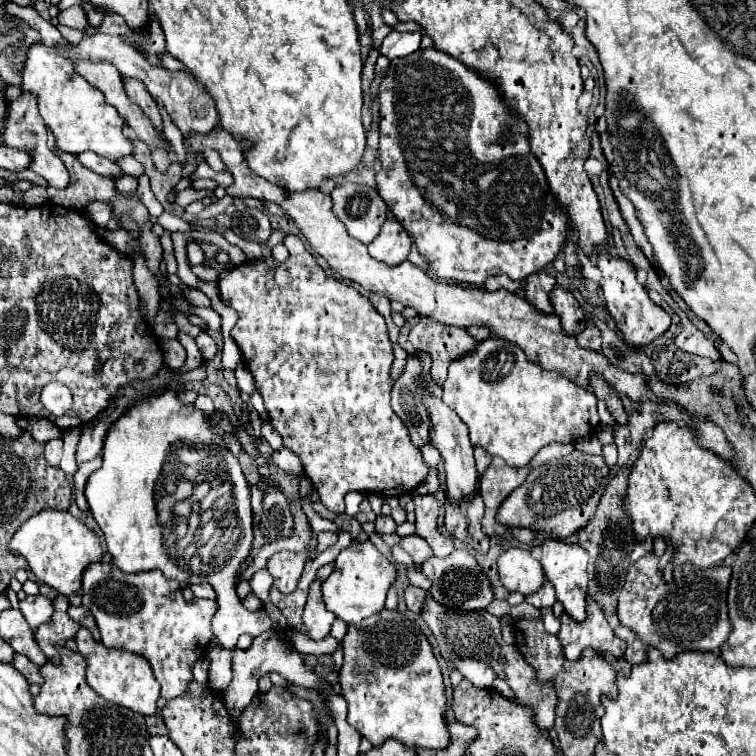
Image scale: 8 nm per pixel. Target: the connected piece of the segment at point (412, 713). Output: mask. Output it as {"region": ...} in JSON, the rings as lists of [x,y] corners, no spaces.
{"region":[[[383,609],[381,613],[373,615],[371,639],[365,639],[365,635],[351,625],[341,645],[343,645],[345,661],[339,671],[339,683],[341,683],[341,695],[347,701],[347,709],[349,709],[347,721],[351,727],[355,727],[373,745],[381,745],[385,739],[397,739],[409,747],[443,749],[449,743],[447,725],[443,721],[445,687],[443,687],[441,669],[431,651],[427,637],[421,633],[417,623],[413,623],[399,611]]]}

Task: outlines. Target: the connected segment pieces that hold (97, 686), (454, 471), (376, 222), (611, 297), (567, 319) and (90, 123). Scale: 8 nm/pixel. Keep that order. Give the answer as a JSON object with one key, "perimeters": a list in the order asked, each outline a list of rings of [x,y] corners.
{"perimeters":[[[[81,627],[75,635],[79,653],[85,657],[87,661],[87,683],[89,687],[99,693],[101,697],[105,697],[107,701],[121,705],[121,707],[129,707],[135,713],[141,715],[153,715],[157,711],[157,699],[159,699],[159,685],[157,679],[153,677],[151,665],[149,661],[145,661],[145,657],[137,655],[137,653],[129,653],[123,649],[109,649],[103,643],[97,643],[89,629]]],[[[421,383],[421,391],[423,391],[423,403],[425,403],[425,407],[429,411],[429,419],[431,419],[431,443],[441,451],[441,457],[445,463],[447,501],[461,503],[463,499],[469,499],[469,497],[473,497],[473,493],[477,493],[477,467],[475,467],[475,459],[473,459],[473,447],[471,447],[469,435],[467,435],[467,425],[457,417],[457,413],[453,413],[447,405],[443,405],[441,399],[431,397],[423,383]]],[[[343,183],[329,195],[333,199],[335,217],[343,221],[353,239],[367,245],[379,235],[379,229],[387,219],[387,205],[375,189],[357,183]]],[[[601,253],[599,255],[599,271],[601,271],[601,289],[605,295],[609,315],[617,323],[621,337],[631,347],[643,347],[645,343],[655,341],[669,329],[669,325],[671,325],[669,313],[649,299],[647,289],[643,285],[639,285],[635,279],[635,271],[633,271],[631,263],[611,257],[609,253]]],[[[555,287],[551,293],[551,305],[555,309],[555,315],[561,319],[561,327],[567,335],[577,335],[581,331],[581,319],[583,319],[583,311],[579,307],[579,303],[575,301],[575,297],[565,291],[563,287]]],[[[41,43],[33,45],[25,57],[25,67],[21,71],[21,91],[33,93],[37,97],[37,109],[47,129],[55,137],[55,145],[67,153],[95,151],[111,161],[131,155],[131,139],[123,135],[123,117],[113,105],[109,105],[101,91],[93,89],[79,73],[75,73],[73,63],[59,57],[51,47]]]]}

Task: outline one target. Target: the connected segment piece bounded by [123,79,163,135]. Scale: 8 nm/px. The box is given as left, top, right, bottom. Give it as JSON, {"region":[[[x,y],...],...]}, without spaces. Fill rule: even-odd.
{"region":[[[125,79],[125,93],[127,97],[137,103],[141,107],[141,111],[153,121],[153,125],[157,125],[157,129],[161,129],[161,135],[163,135],[163,121],[161,121],[161,113],[157,109],[157,103],[155,99],[149,95],[149,91],[145,89],[145,85],[137,79]]]}

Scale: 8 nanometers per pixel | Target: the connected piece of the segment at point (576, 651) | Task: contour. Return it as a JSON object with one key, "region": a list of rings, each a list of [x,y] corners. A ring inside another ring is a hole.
{"region":[[[589,597],[587,599],[587,619],[583,623],[575,623],[569,615],[561,615],[561,629],[557,633],[565,659],[577,661],[583,649],[593,649],[597,653],[605,653],[605,643],[613,639],[613,631],[601,613],[599,605]]]}

